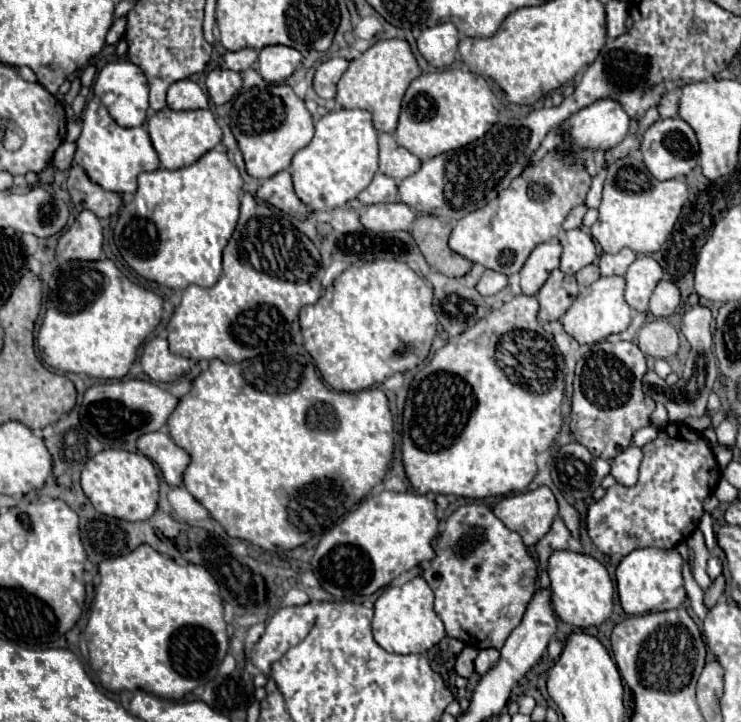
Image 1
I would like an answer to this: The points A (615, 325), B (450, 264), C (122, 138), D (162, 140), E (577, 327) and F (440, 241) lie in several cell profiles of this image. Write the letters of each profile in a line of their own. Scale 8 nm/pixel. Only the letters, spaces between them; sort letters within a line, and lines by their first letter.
A E
B F
C
D

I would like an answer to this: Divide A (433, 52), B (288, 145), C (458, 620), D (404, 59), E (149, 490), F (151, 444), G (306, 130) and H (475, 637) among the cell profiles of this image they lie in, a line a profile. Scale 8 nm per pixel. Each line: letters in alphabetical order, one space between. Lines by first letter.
A
B G
C H
D
E
F

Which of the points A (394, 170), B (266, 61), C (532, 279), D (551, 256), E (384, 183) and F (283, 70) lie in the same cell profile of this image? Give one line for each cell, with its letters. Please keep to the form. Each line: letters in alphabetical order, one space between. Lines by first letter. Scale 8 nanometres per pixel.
A
B F
C D
E

